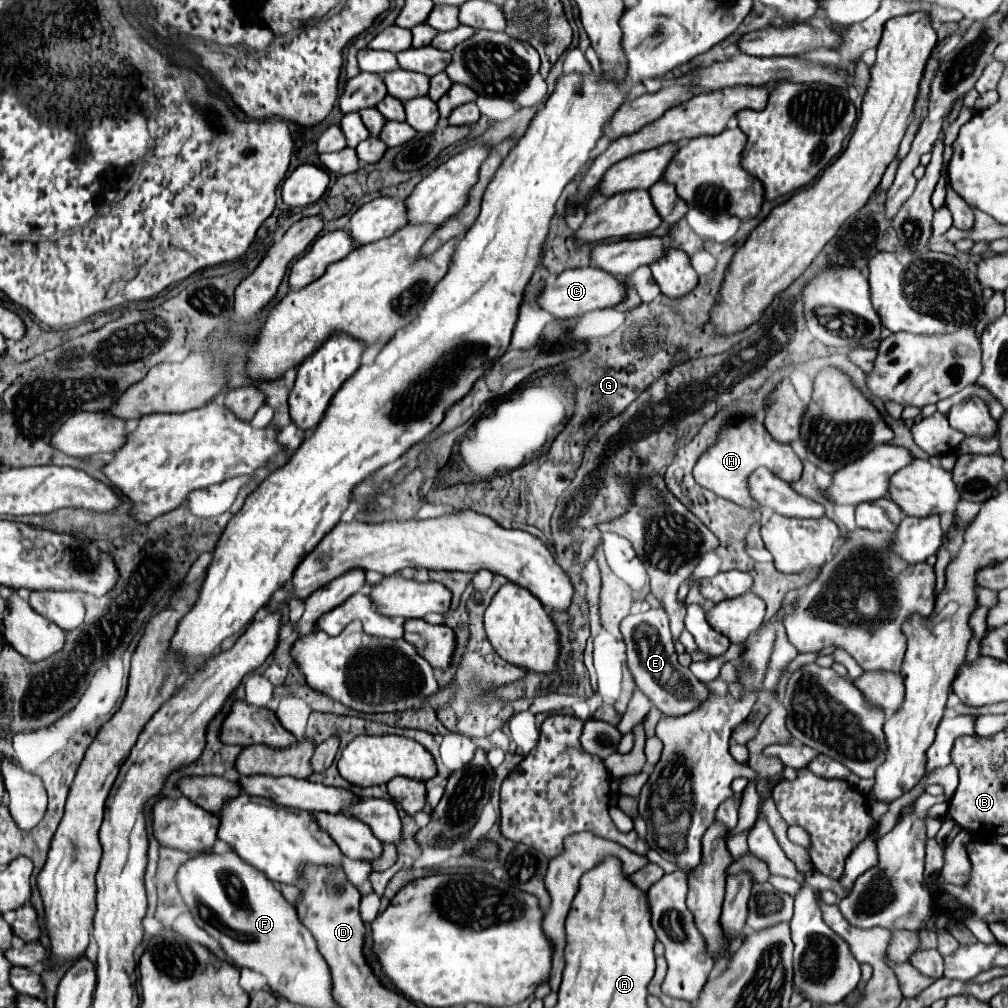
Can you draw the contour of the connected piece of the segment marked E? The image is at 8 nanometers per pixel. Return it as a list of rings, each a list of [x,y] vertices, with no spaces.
[[[649,610],[645,614],[627,616],[621,622],[621,634],[627,644],[627,666],[637,688],[663,716],[683,716],[705,702],[705,696],[709,696],[709,686],[699,682],[689,668],[683,668],[677,662],[673,636],[669,630],[669,616],[665,610]]]

